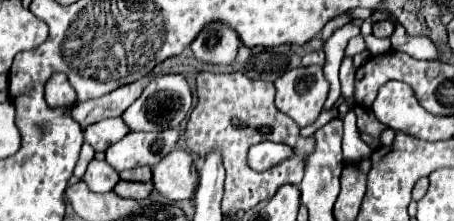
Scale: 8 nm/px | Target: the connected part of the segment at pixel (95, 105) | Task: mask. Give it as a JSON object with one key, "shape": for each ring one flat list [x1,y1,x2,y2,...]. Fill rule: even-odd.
{"shape":[[139,79,135,83,127,83,99,99,75,103,75,107,71,107,71,117,81,125,81,129,97,123,101,119,107,119,107,117,121,117,123,111,143,93,143,89,145,89,143,79]]}

